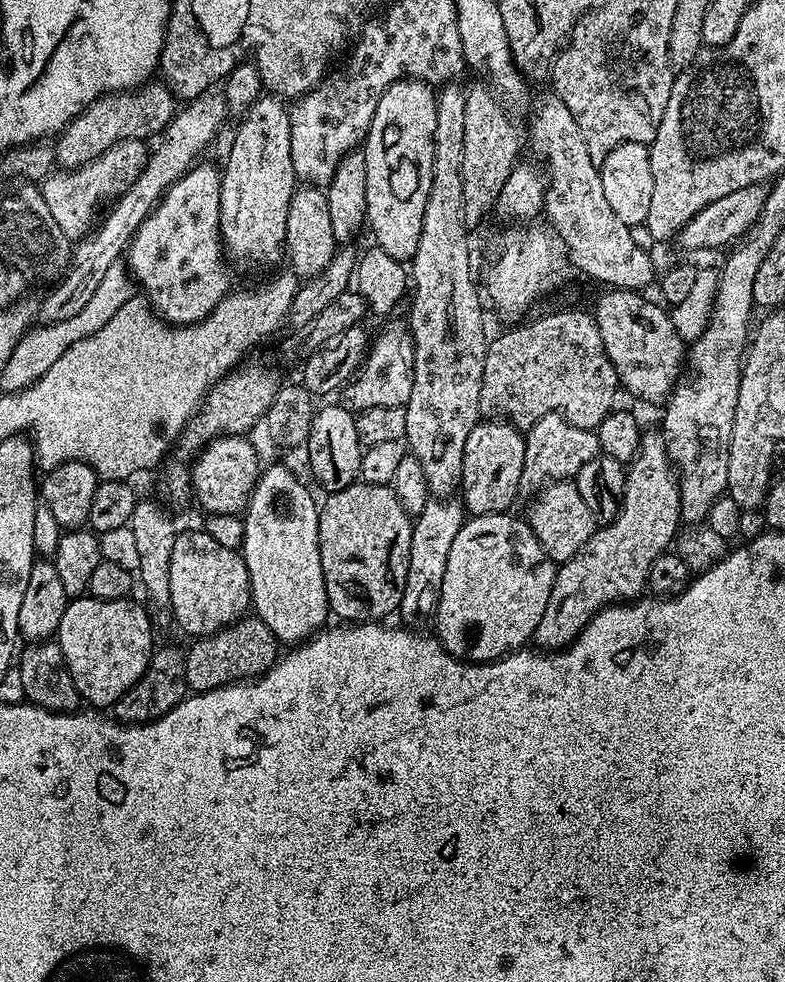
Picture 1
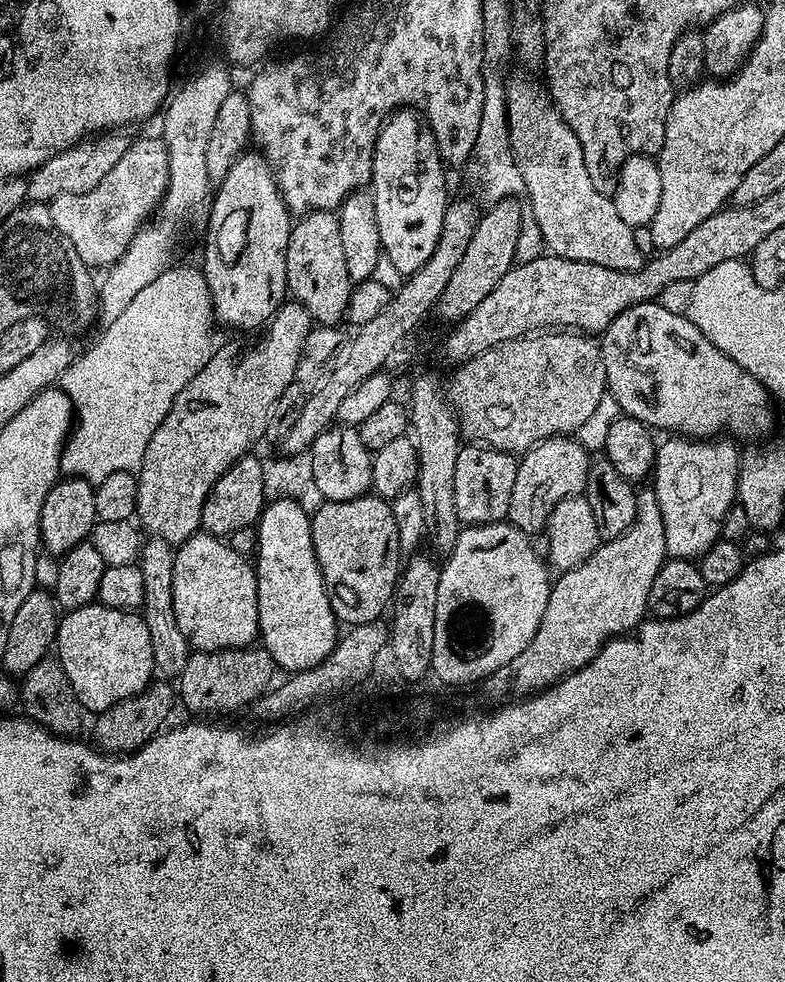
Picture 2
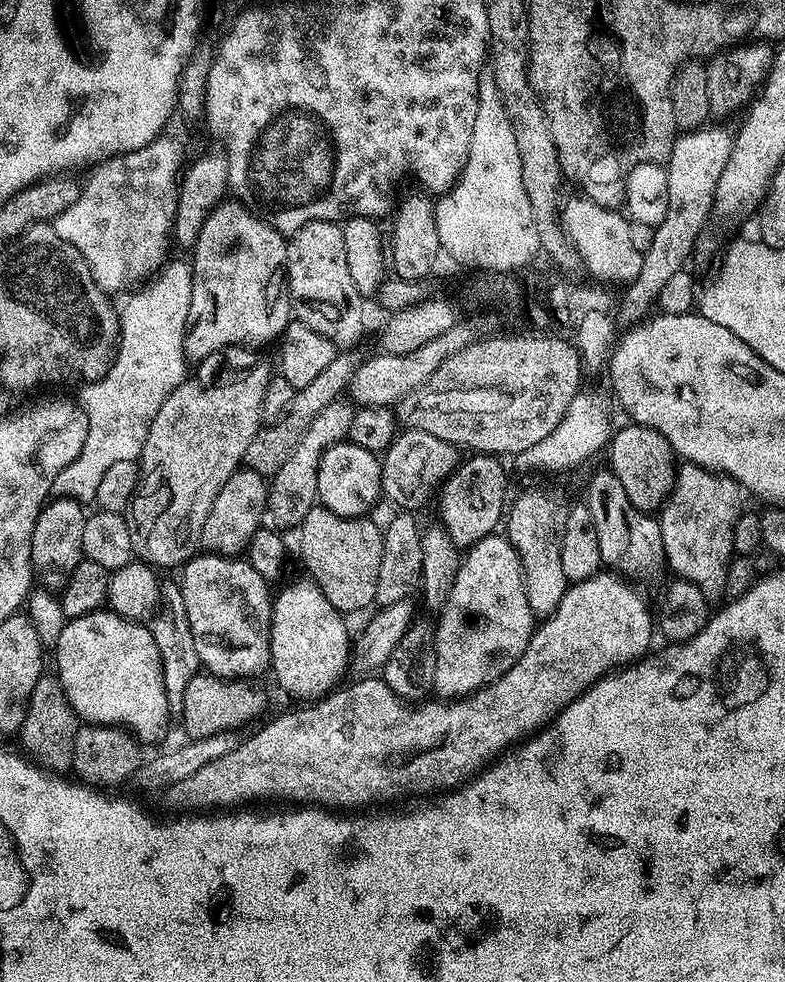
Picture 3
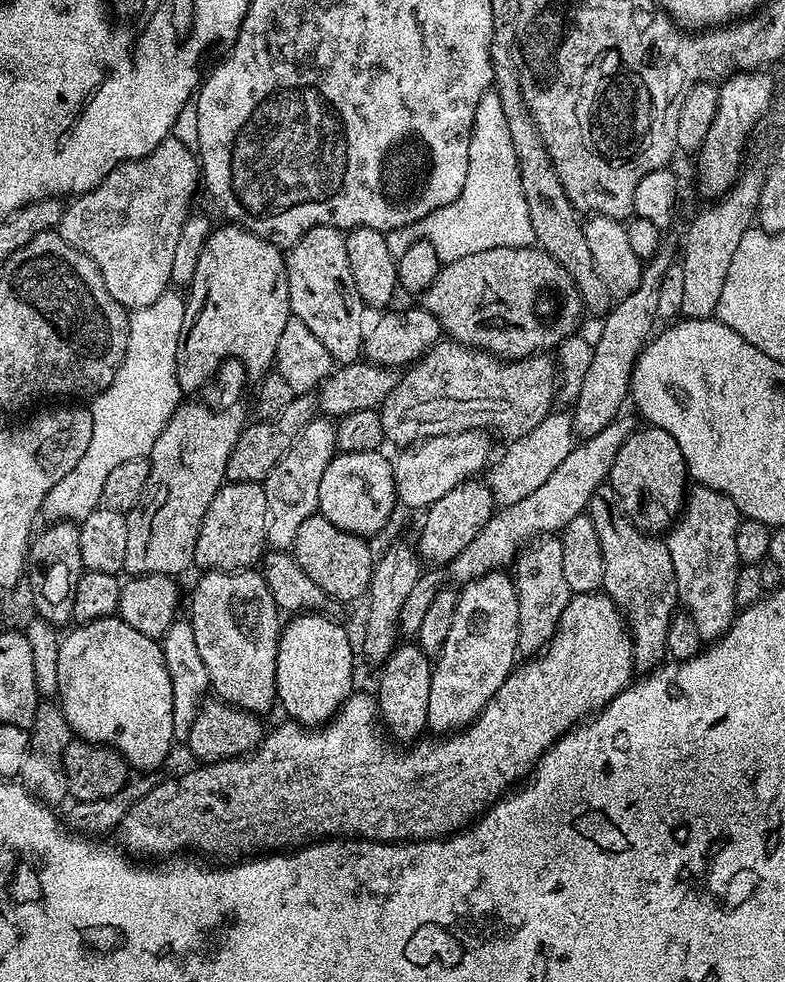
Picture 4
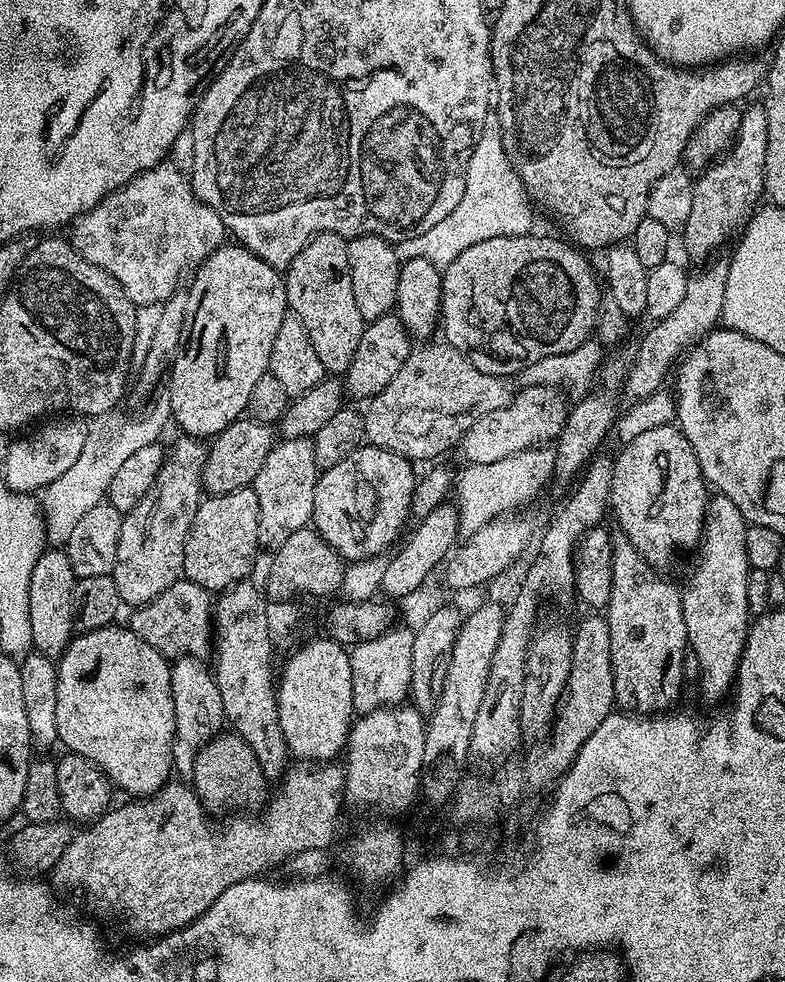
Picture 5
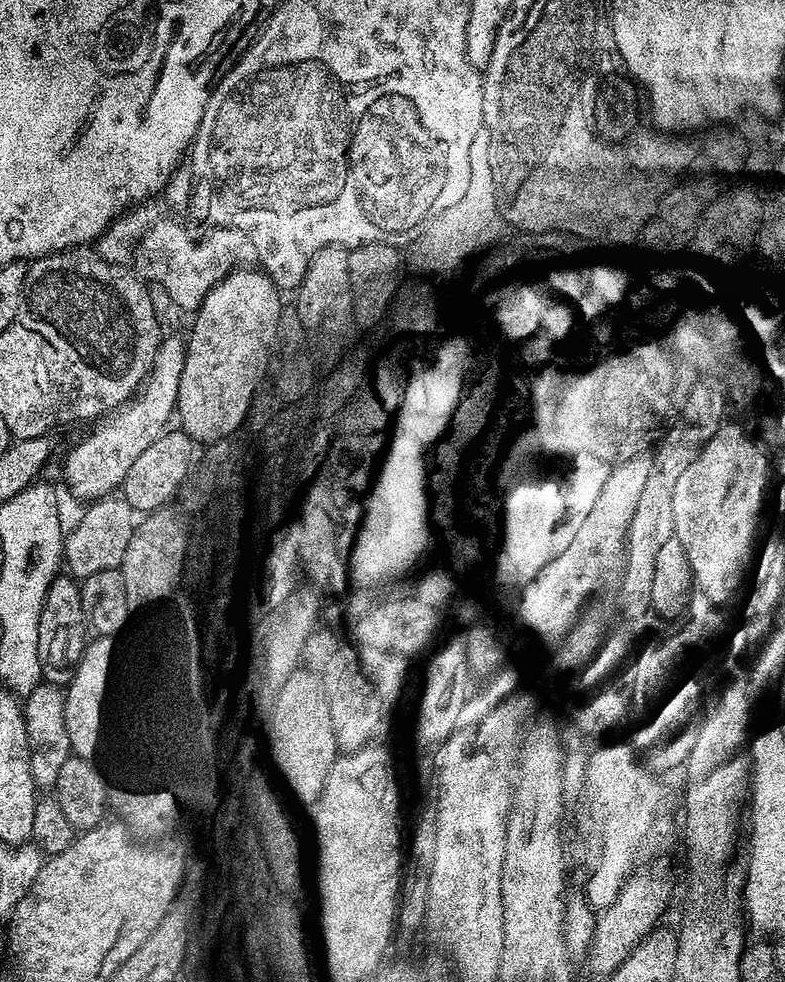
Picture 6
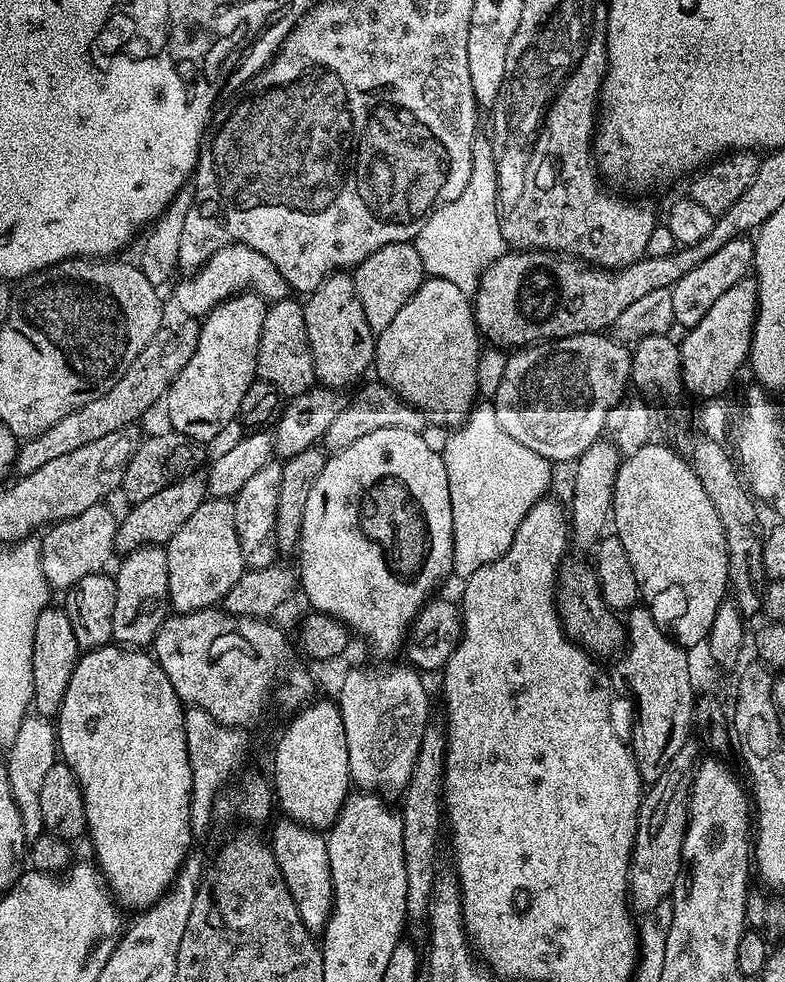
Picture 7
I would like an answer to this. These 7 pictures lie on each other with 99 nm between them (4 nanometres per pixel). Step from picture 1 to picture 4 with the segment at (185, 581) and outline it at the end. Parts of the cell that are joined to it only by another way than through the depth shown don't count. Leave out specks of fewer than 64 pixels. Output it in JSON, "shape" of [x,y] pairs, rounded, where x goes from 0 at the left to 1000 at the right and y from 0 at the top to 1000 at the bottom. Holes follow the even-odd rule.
{"shape":[[[326,580],[297,581],[297,582],[276,582],[261,581],[260,588],[251,593],[245,599],[245,624],[242,630],[245,641],[247,642],[247,650],[252,654],[252,663],[257,665],[257,674],[262,674],[262,686],[265,687],[265,696],[269,704],[274,706],[279,712],[287,717],[297,717],[299,721],[311,721],[316,725],[327,727],[338,727],[353,716],[352,711],[352,671],[354,670],[354,654],[357,653],[357,645],[359,643],[359,624],[352,618],[349,609],[344,605],[344,601],[339,597],[335,586]]]}

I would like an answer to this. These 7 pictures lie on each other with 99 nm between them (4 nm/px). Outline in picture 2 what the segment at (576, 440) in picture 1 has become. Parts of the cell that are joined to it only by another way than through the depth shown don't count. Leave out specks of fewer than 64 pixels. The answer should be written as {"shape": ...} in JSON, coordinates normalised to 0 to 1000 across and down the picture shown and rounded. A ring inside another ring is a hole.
{"shape":[[[724,442],[699,444],[661,465],[655,483],[655,500],[650,502],[646,533],[683,548],[698,536],[698,529],[716,507],[740,504],[749,495],[752,467],[741,453]]]}

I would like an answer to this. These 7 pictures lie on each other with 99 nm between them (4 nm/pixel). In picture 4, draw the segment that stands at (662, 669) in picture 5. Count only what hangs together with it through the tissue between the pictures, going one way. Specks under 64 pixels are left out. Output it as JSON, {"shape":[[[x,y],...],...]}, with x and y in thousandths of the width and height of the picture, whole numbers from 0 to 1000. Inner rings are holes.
{"shape":[[[777,491],[757,499],[746,523],[757,532],[762,552],[767,552],[767,573],[772,576],[767,602],[780,609],[800,633],[809,679],[829,682],[847,671],[854,633],[864,622],[864,597],[851,555],[839,545],[819,542],[808,536],[808,532],[795,521],[787,499],[782,499]]]}

